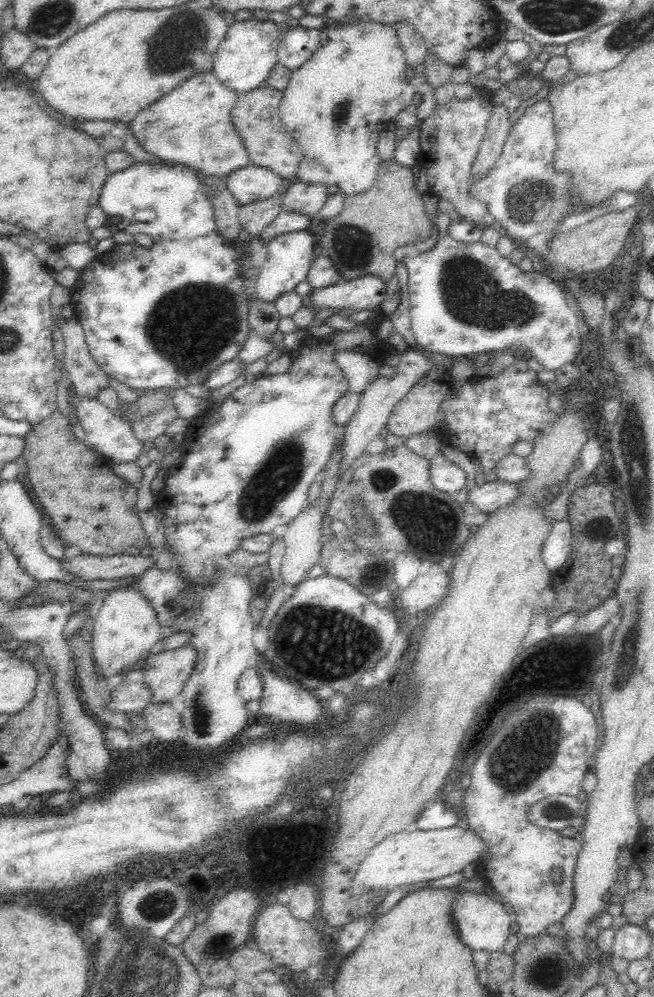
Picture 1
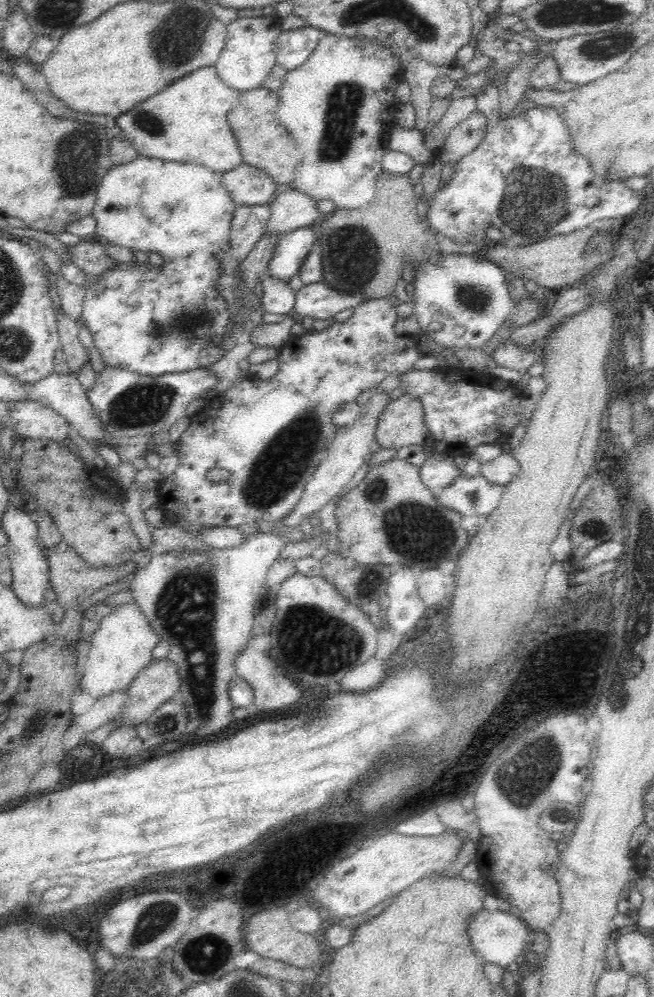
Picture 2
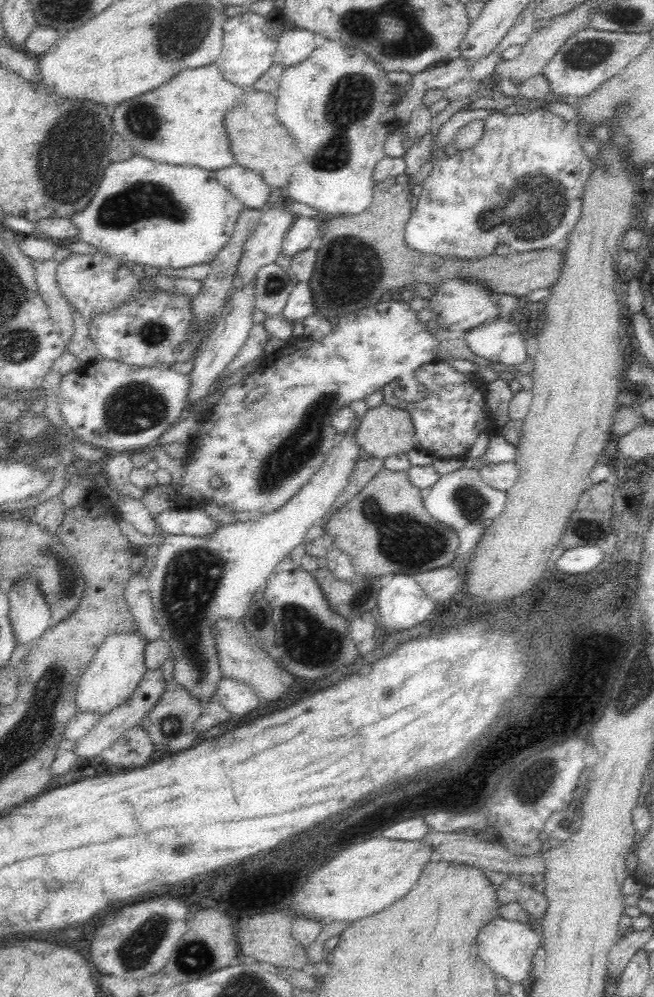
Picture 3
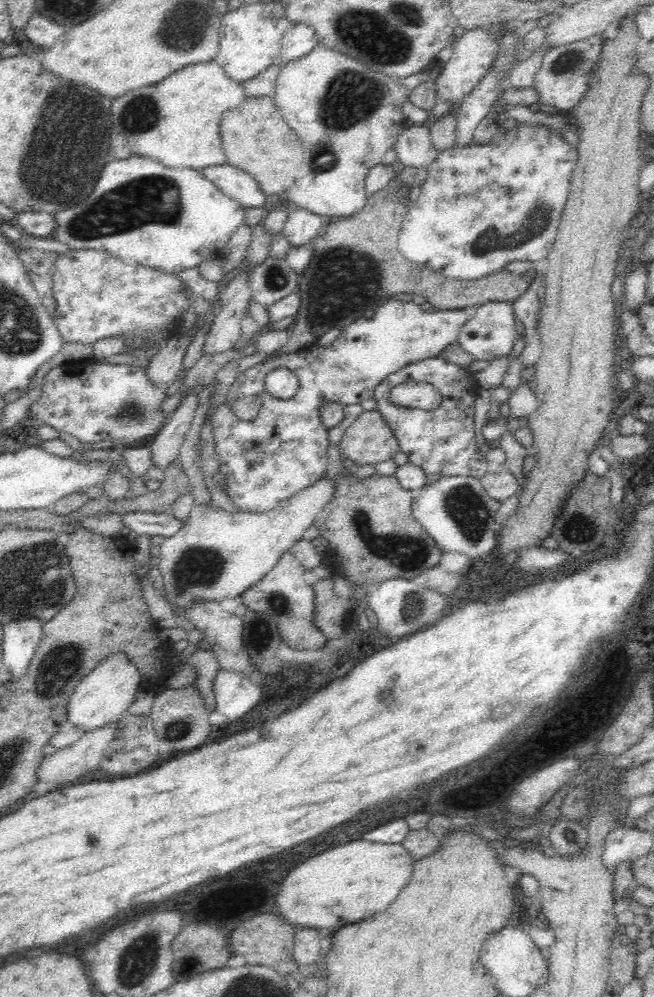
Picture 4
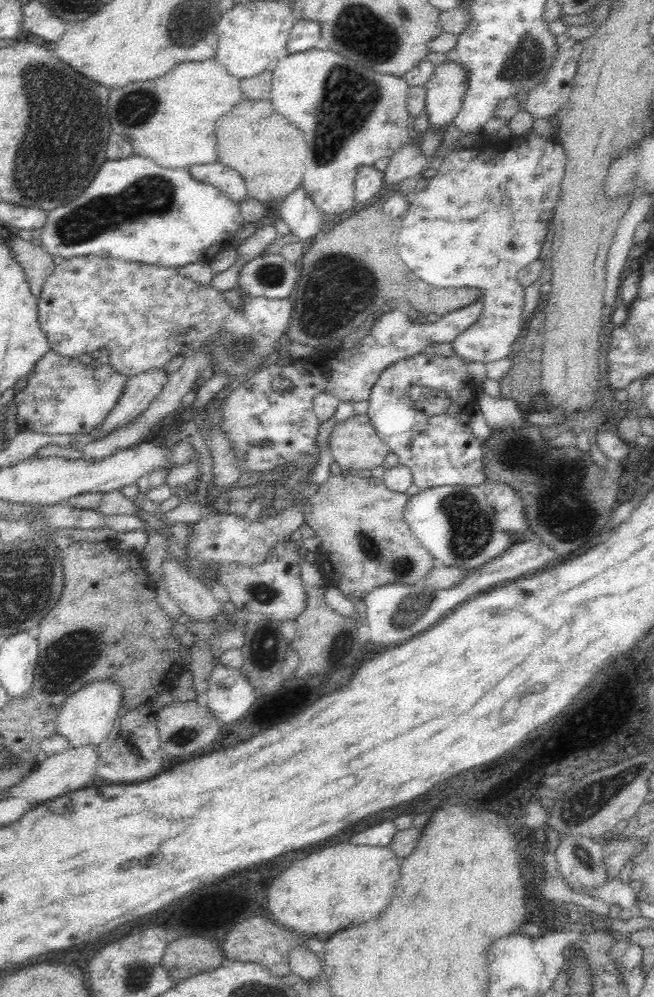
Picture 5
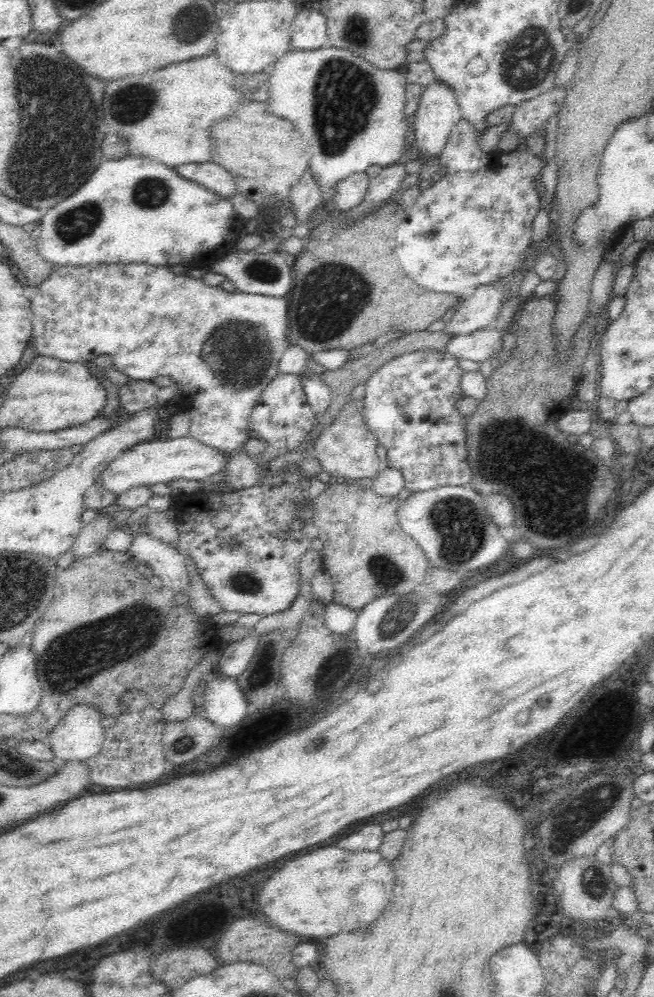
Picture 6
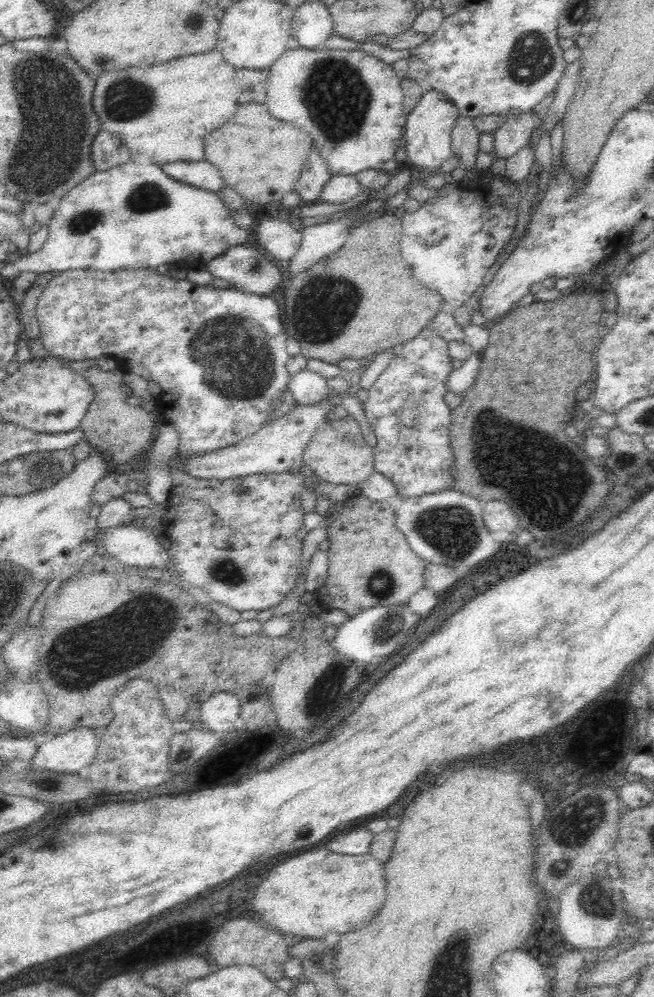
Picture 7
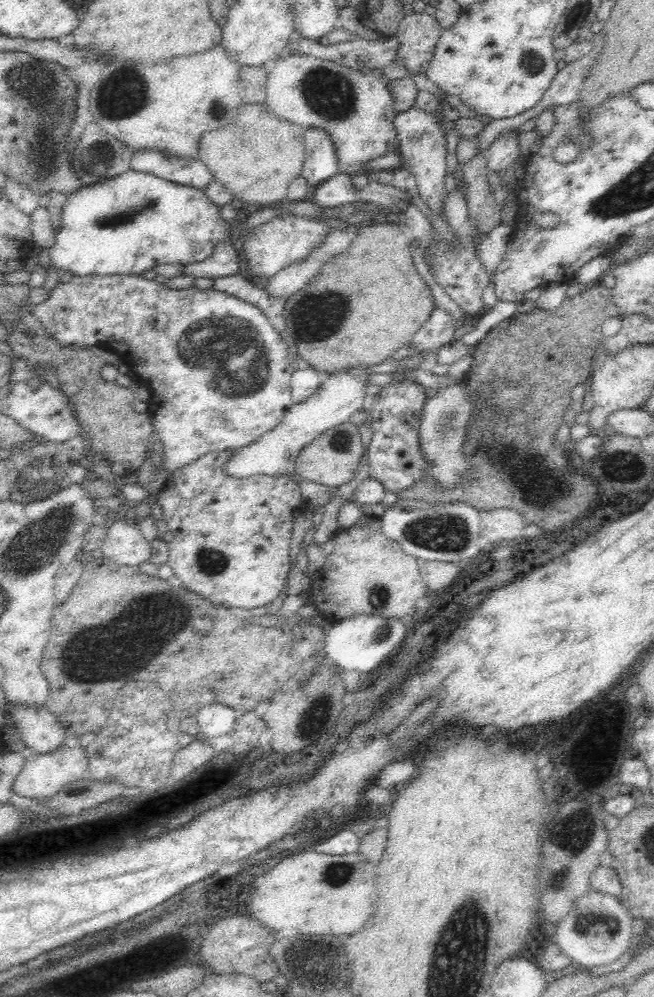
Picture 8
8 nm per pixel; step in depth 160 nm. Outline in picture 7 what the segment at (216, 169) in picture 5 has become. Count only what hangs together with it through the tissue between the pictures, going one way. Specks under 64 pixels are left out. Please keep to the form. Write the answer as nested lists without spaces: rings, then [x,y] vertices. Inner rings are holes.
[[[202,159],[200,161],[176,160],[170,164],[162,164],[160,168],[174,180],[202,190],[216,192],[224,185],[220,172],[212,164],[208,164]]]

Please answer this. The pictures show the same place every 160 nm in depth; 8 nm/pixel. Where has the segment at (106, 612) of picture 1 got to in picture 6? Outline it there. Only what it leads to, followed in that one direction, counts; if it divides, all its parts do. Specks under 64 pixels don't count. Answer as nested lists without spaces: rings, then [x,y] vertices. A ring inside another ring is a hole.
[[[72,707],[46,738],[54,760],[84,763],[96,756],[105,738],[103,719],[98,707]]]

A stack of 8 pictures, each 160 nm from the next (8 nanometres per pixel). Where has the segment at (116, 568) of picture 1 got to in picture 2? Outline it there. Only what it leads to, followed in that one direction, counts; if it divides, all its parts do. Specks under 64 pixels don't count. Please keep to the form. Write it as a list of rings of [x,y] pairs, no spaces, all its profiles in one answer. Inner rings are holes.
[[[56,545],[46,546],[44,553],[46,553],[48,570],[50,571],[49,585],[52,587],[52,591],[54,591],[55,601],[63,611],[59,625],[60,641],[64,643],[76,642],[78,635],[81,634],[81,618],[84,610],[81,606],[86,598],[89,598],[94,592],[106,586],[106,584],[117,583],[124,576],[128,576],[130,572],[137,570],[136,564],[133,561],[128,561],[120,565],[118,570],[110,568],[92,569],[92,567],[88,567],[84,563],[84,560],[76,554],[74,549],[69,547],[60,551]]]

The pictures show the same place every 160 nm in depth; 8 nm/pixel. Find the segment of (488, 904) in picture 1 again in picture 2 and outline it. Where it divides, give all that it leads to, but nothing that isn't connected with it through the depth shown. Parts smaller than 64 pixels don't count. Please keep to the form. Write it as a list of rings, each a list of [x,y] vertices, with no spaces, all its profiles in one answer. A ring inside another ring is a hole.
[[[485,909],[472,915],[468,925],[468,934],[471,945],[483,958],[484,962],[508,968],[512,962],[521,962],[524,952],[534,942],[535,931],[526,926],[526,923],[512,913],[488,912]]]

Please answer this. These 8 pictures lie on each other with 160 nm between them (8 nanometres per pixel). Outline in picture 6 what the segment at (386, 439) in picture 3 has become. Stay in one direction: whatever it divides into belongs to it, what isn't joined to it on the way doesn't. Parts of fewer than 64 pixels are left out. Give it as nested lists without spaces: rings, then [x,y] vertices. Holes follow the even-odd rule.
[[[349,400],[341,414],[328,427],[322,428],[315,437],[309,453],[316,459],[320,470],[327,472],[339,482],[354,482],[358,479],[374,479],[383,463],[376,455],[379,442],[374,433],[366,428],[363,415],[352,400]]]

